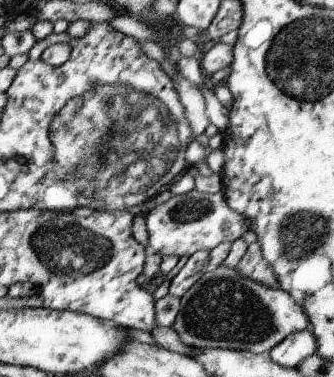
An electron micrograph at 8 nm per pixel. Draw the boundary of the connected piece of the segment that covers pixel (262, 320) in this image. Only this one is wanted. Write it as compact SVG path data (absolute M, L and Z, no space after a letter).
M221 264L211 272L205 270L193 288L181 296L179 312L171 328L187 348L223 348L267 354L283 338L309 328L309 320L303 308L287 292L243 278L237 268Z

